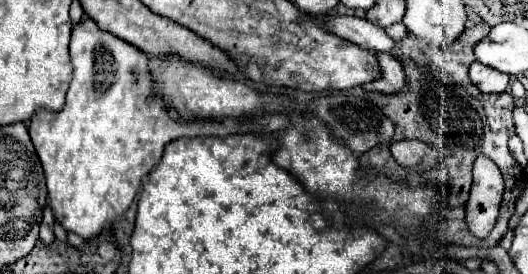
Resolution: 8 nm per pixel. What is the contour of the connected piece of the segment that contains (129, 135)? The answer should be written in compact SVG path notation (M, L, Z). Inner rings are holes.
M89 18L75 24L69 52L73 62L73 82L67 92L65 106L59 112L37 112L29 122L29 134L45 170L49 206L53 208L55 218L65 226L65 230L91 240L131 206L141 180L159 164L163 148L171 140L191 136L191 124L175 122L169 116L163 98L155 96L147 54L125 40L103 32Z

